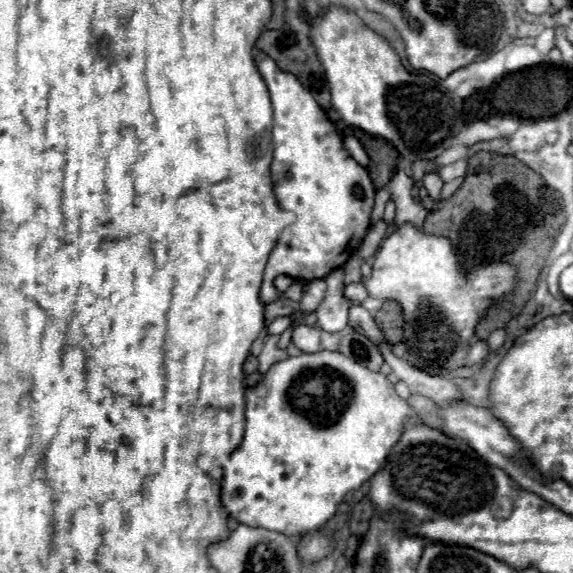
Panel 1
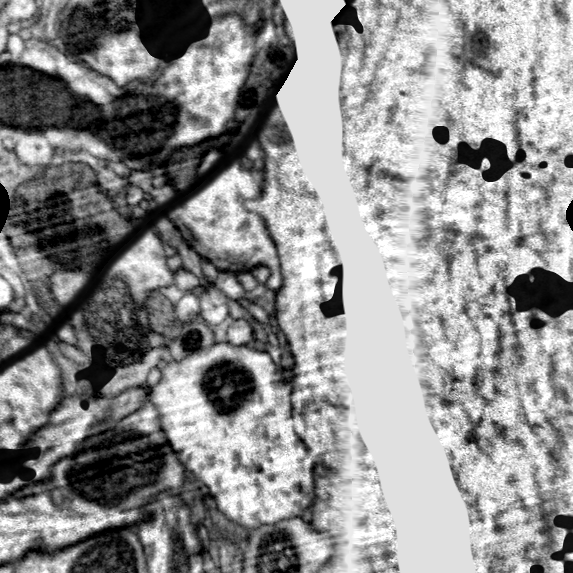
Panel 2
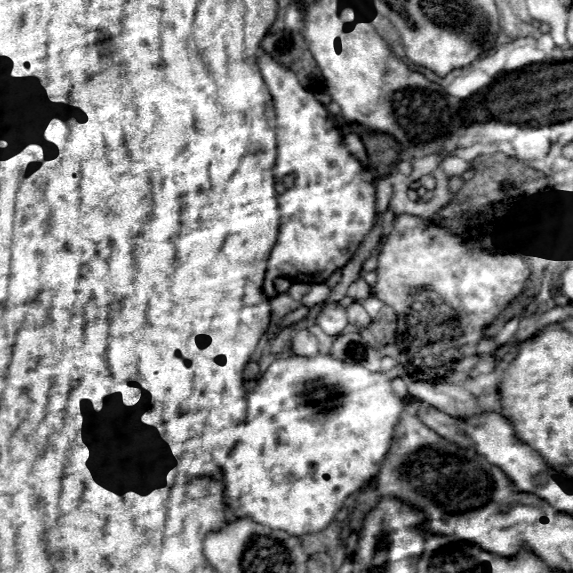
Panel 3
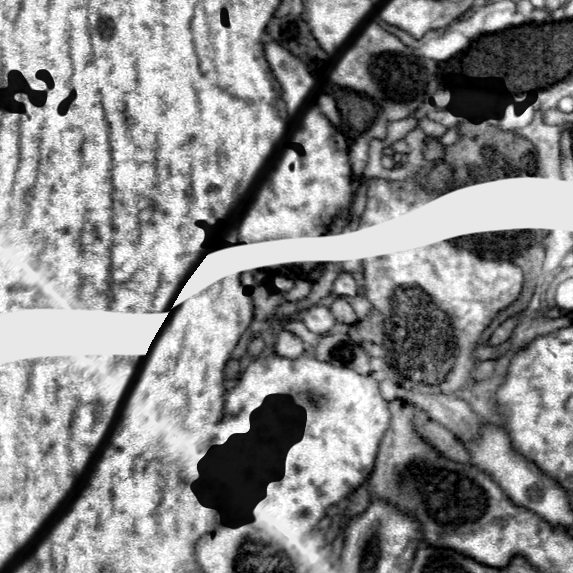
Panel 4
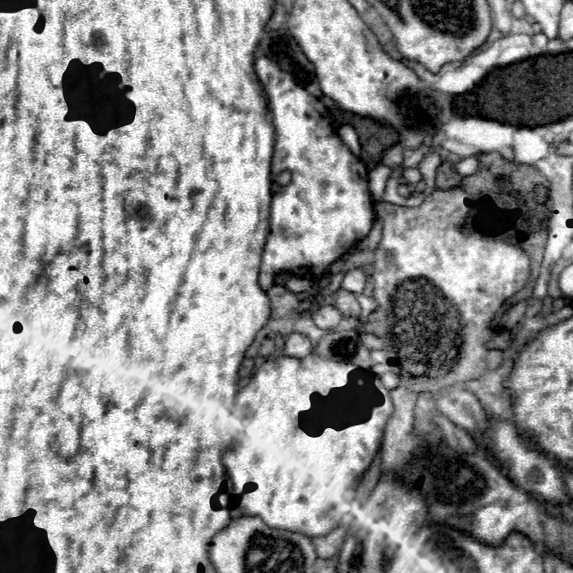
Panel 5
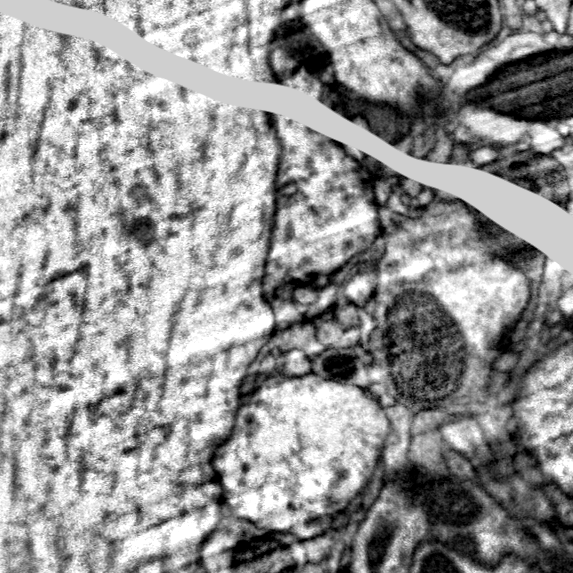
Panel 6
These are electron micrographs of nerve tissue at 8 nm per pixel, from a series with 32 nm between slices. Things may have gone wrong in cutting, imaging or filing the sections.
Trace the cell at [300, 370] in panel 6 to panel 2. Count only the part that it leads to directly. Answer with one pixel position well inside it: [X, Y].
[239, 332]

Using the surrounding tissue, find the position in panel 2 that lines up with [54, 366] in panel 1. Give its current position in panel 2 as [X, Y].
[528, 366]

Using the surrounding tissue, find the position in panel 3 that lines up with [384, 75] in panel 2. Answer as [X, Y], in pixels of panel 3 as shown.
[207, 92]

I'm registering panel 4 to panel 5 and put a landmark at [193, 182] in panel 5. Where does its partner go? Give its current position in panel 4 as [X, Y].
[210, 181]

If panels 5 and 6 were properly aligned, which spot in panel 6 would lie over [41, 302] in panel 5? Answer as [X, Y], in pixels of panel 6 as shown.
[39, 323]

